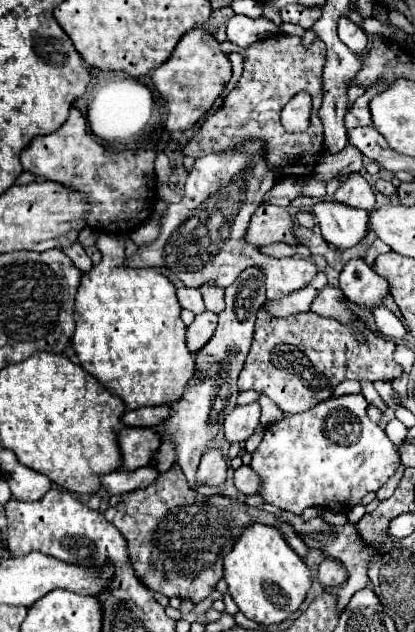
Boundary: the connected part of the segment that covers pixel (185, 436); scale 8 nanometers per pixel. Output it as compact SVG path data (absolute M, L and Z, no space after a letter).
M261 268L243 270L239 278L225 290L227 308L219 314L219 326L217 326L217 332L213 334L213 340L209 340L207 346L195 354L197 356L195 378L187 386L183 398L171 404L171 418L165 424L155 426L155 430L163 436L163 440L173 442L175 452L177 452L177 462L183 468L183 474L187 476L193 488L199 488L201 494L209 494L213 492L213 488L205 484L195 486L195 460L201 460L209 442L223 428L225 416L235 408L235 400L239 396L237 378L247 358L247 352L251 348L255 314L265 304L265 300L267 296L263 288Z

